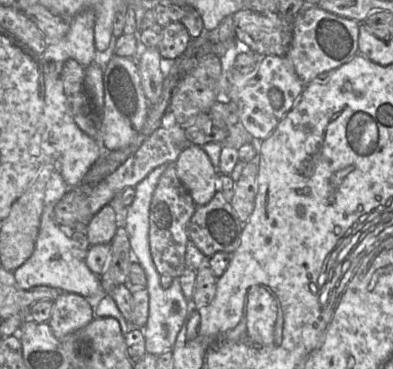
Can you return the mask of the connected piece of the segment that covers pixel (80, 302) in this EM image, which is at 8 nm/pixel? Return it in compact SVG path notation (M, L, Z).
M62 292L53 302L48 323L53 335L62 339L86 326L93 319L92 306L85 297L76 293Z

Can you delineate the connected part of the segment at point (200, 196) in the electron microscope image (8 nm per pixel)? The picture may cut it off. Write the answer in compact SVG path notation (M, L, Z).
M190 144L175 162L176 174L194 203L198 206L208 204L217 191L220 191L220 173L217 173L207 153L196 144Z

